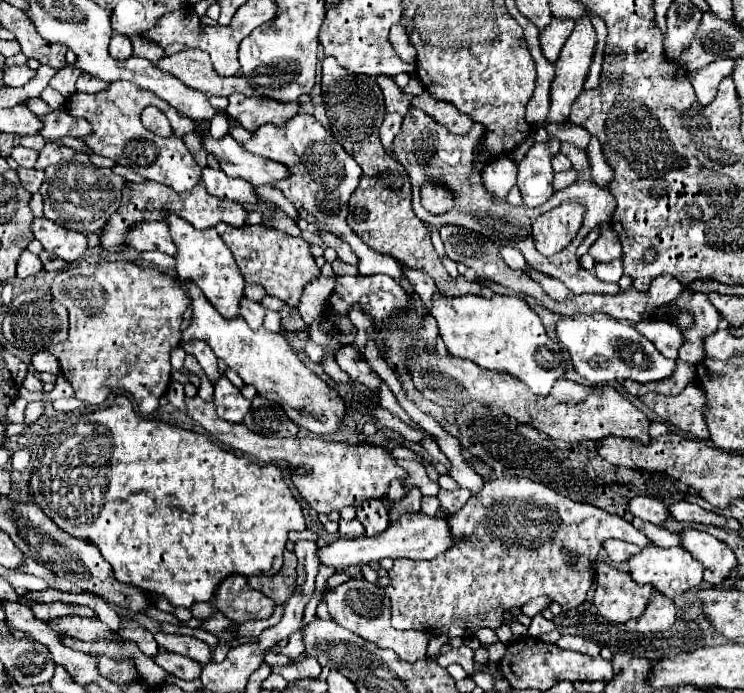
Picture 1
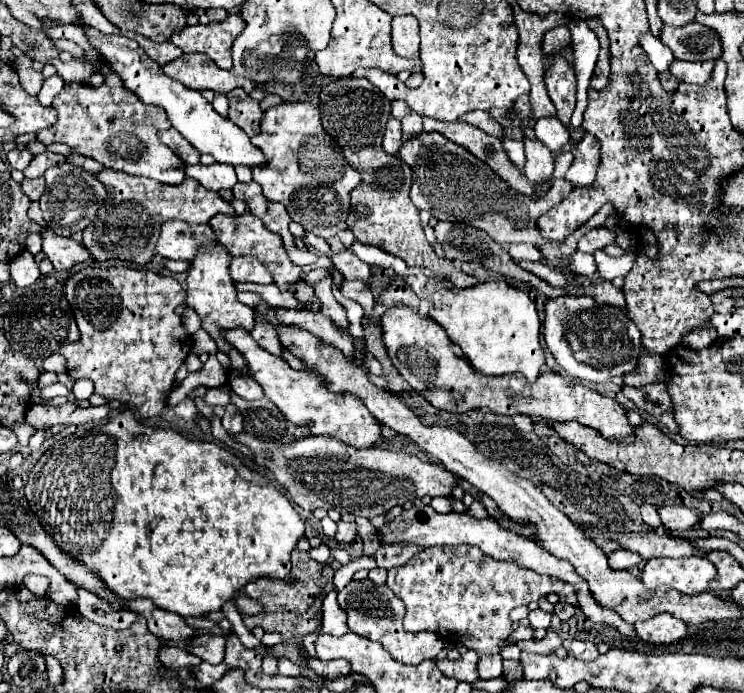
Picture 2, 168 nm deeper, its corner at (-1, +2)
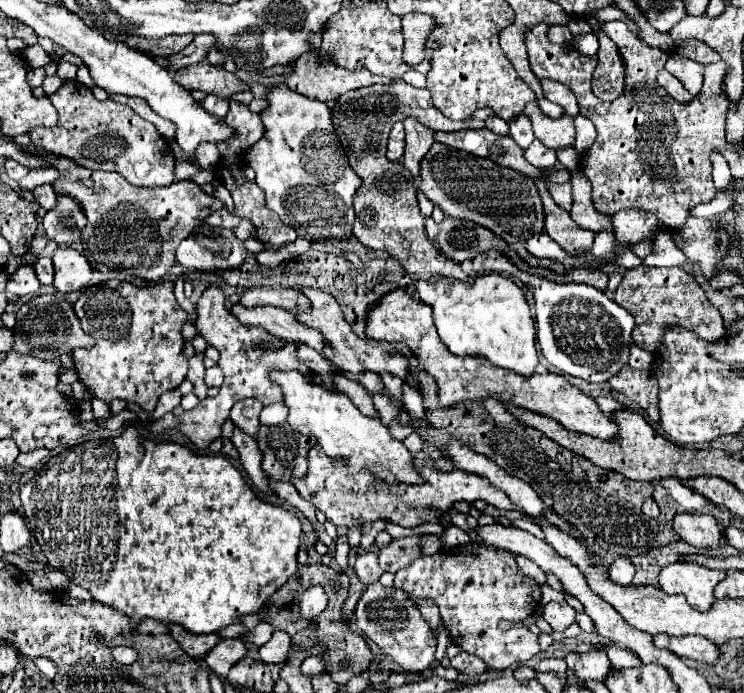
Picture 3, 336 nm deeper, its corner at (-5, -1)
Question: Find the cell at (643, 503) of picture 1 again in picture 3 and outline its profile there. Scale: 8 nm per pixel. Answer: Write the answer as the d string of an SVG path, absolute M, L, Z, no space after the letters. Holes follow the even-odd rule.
M676 515L674 529L686 543L698 549L718 549L724 543L724 529L712 515Z

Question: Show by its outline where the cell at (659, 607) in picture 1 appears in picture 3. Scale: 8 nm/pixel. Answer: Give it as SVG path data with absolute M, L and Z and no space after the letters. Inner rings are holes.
M656 635L654 645L668 649L680 657L688 657L700 663L710 663L716 665L720 659L720 649L712 641L704 637L668 637L668 635Z

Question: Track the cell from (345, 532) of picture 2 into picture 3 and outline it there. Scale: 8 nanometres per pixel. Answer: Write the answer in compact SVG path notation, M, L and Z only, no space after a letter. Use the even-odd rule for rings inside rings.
M338 537L338 539L336 539L334 559L336 559L336 563L340 565L340 573L346 573L346 569L348 569L348 555L350 555L350 545L348 545L346 537Z

